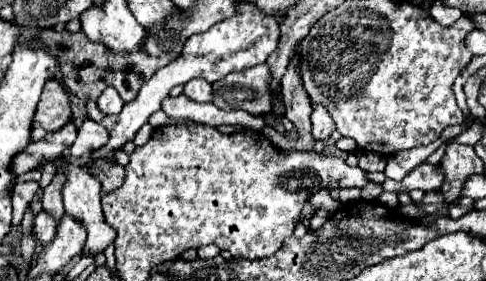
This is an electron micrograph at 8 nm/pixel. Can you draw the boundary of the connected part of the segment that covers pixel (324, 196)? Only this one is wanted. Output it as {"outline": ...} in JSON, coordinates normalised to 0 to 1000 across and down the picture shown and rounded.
{"outline":[[[660,673],[654,687],[646,687],[636,701],[634,722],[646,747],[656,740],[669,740],[679,751],[679,758],[689,758],[693,740],[700,744],[704,726],[689,715],[681,694],[677,673]]]}

